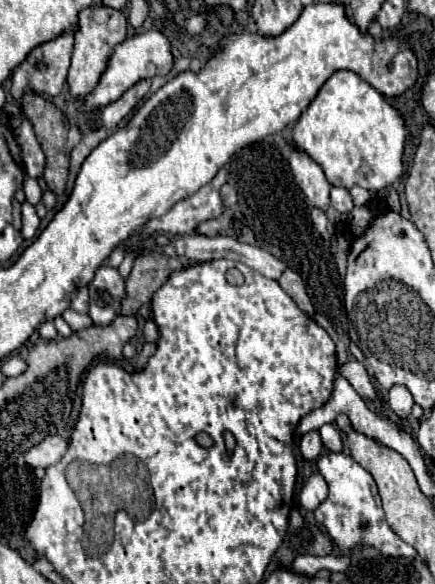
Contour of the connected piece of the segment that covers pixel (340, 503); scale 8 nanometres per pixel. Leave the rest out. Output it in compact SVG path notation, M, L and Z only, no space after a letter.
M326 454L318 460L318 472L328 482L328 498L314 510L316 522L322 524L332 538L332 542L344 550L344 554L350 554L356 550L356 546L372 546L382 548L384 556L408 556L414 558L416 550L400 540L392 528L382 520L380 508L374 494L374 478L368 470L364 470L356 460L352 460L350 454Z

